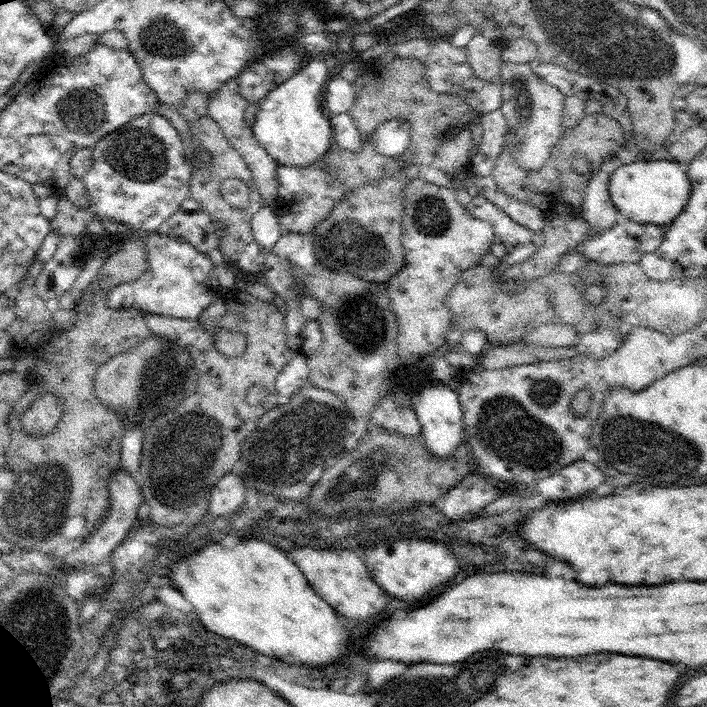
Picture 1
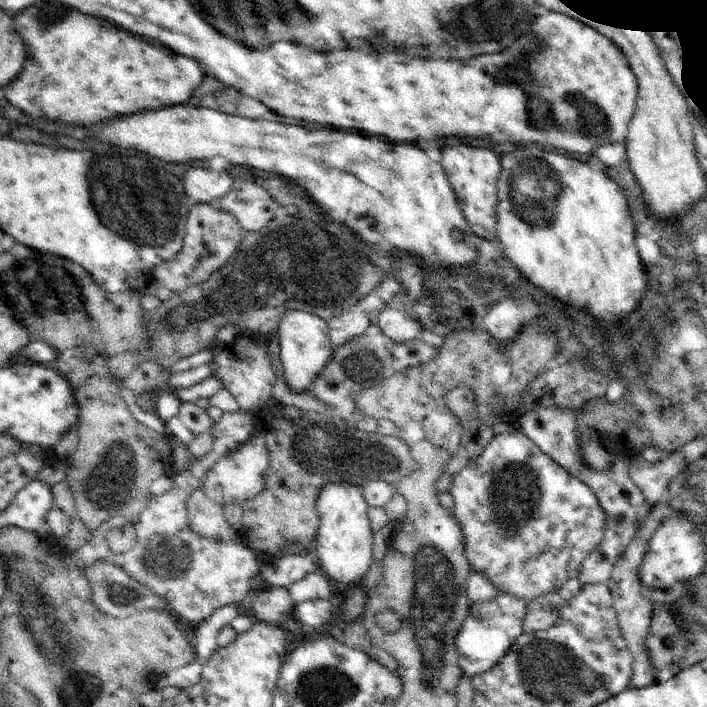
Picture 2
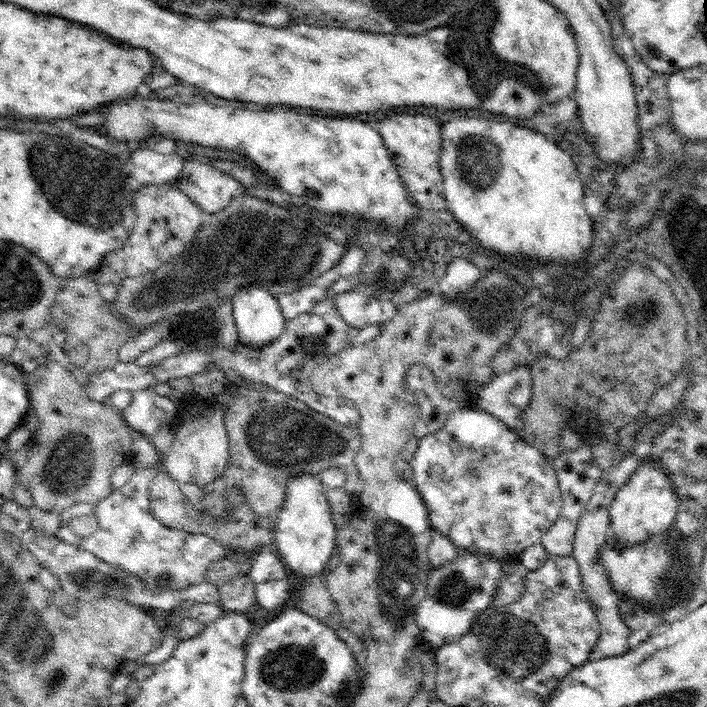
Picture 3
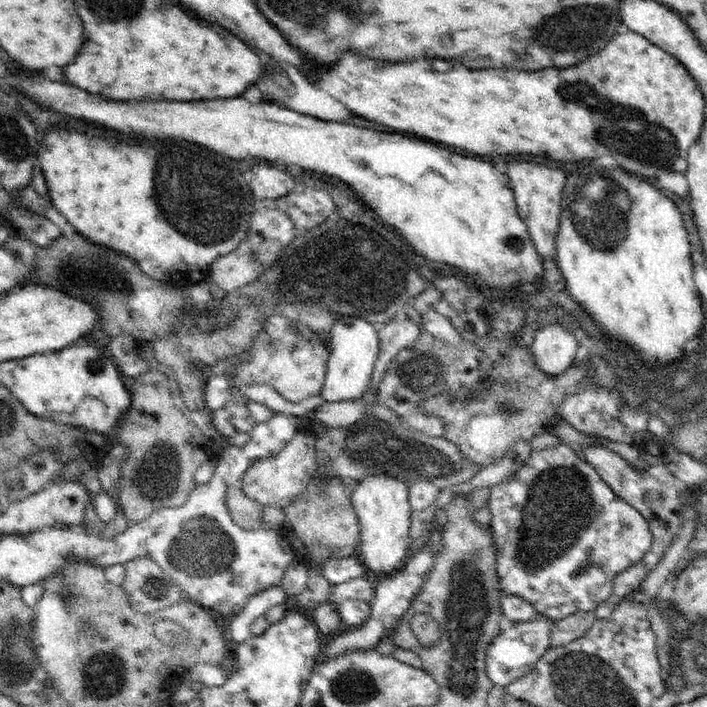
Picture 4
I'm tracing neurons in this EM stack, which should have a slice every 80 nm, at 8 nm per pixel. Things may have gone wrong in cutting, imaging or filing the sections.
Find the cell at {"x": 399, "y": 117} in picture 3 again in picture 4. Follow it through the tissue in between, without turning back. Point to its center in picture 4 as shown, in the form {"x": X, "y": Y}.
{"x": 540, "y": 191}

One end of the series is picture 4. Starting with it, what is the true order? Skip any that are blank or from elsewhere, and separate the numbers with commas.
4, 2, 3, 1

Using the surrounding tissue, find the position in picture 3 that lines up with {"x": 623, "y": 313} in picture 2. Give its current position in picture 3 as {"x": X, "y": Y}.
{"x": 577, "y": 285}

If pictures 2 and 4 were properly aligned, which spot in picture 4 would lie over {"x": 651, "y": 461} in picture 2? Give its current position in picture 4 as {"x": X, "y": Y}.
{"x": 693, "y": 480}

